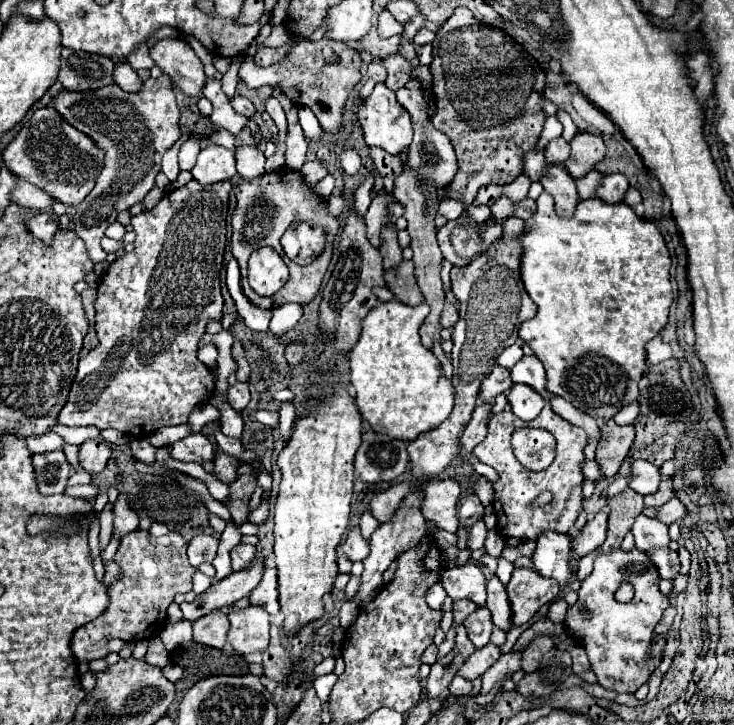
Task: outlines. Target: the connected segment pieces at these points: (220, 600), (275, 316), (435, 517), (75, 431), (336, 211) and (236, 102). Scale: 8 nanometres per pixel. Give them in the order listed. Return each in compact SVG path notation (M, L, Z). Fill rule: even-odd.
M254 560L246 570L232 572L224 580L214 582L204 594L198 594L194 602L180 604L184 618L194 622L212 610L232 606L234 602L238 602L240 598L244 598L246 594L250 594L258 586L258 582L262 578L262 570L264 570L264 562Z
M284 304L282 308L272 310L272 322L270 322L270 330L274 334L284 334L290 328L294 328L294 324L302 318L304 306L302 304Z
M432 480L424 484L424 504L422 514L426 520L436 522L446 532L458 532L460 520L456 516L460 500L460 482L456 480Z
M56 424L54 432L60 434L68 444L76 444L76 446L80 446L86 440L100 438L100 432L96 428L90 428L90 426L86 426L86 428L68 428L64 424Z
M330 196L326 200L326 208L328 208L330 216L340 216L340 212L344 210L344 206L346 206L346 202L344 202L342 196Z
M234 96L234 98L232 98L232 108L234 108L238 114L246 116L246 118L252 118L252 114L256 112L254 104L252 104L248 98L244 98L244 96Z

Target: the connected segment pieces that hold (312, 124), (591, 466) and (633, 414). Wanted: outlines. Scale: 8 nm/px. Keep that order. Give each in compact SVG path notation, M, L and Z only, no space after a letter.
M300 106L298 118L300 118L300 126L302 126L302 130L304 130L304 134L306 134L306 138L308 138L308 140L318 140L318 138L322 138L324 130L320 128L320 124L318 124L316 116L308 110L308 106L306 106L306 108L304 108L304 106Z
M586 460L582 464L582 472L584 472L586 480L590 480L590 482L596 482L596 480L602 478L602 472L600 472L600 468L598 468L598 464L594 460Z
M630 404L630 406L622 408L622 410L614 416L614 422L616 422L616 424L634 424L636 418L638 418L638 404Z

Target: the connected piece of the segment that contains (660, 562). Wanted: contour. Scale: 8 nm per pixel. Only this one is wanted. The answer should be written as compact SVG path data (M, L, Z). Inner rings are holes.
M658 548L658 550L650 550L648 552L652 562L658 568L660 578L666 580L674 580L680 574L680 560L678 560L678 552L670 550L670 548Z

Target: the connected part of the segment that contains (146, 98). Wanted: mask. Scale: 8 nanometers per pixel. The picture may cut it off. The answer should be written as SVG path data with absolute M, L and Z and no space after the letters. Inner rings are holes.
M166 74L146 80L138 92L126 92L118 84L110 84L94 92L60 90L52 98L52 108L74 128L88 134L106 152L106 164L96 186L86 200L78 204L72 218L76 236L84 240L88 256L96 264L106 258L100 238L104 236L108 224L114 222L122 210L130 210L136 202L142 202L154 188L154 178L160 172L164 152L182 136L178 124L180 110L174 98L172 82Z

